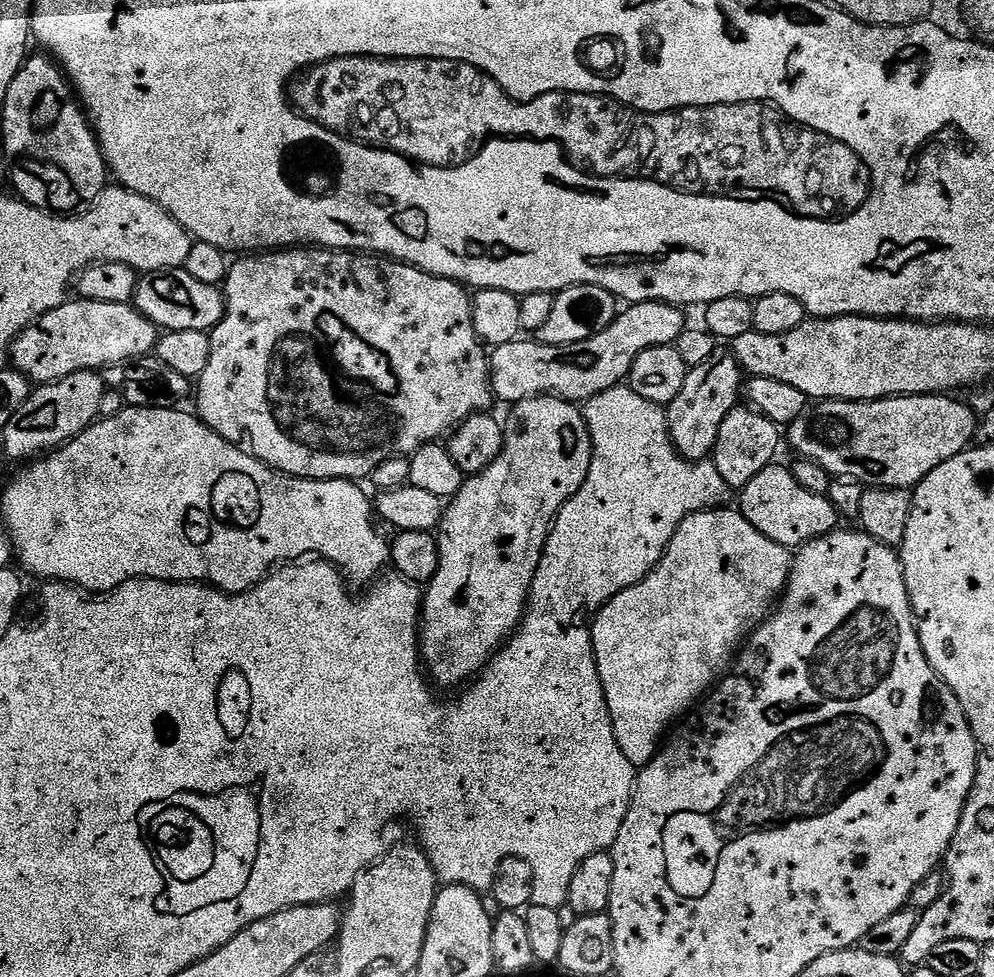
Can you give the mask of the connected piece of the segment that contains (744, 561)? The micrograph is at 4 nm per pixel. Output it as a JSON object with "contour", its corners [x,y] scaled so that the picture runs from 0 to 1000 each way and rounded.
{"contour":[[[725,518],[710,524],[700,524],[697,528],[691,528],[682,538],[676,554],[672,556],[667,571],[660,576],[659,583],[646,596],[626,604],[618,612],[614,612],[614,616],[610,616],[610,620],[606,620],[606,624],[596,636],[596,663],[600,666],[600,685],[604,691],[606,706],[614,727],[614,735],[618,743],[618,755],[622,755],[622,764],[626,764],[626,772],[630,772],[630,776],[634,776],[634,780],[642,788],[649,786],[660,775],[660,771],[664,769],[666,765],[664,752],[687,729],[694,728],[693,730],[695,730],[701,724],[705,713],[721,699],[725,689],[737,679],[745,660],[773,634],[779,619],[784,615],[789,601],[793,599],[793,593],[797,586],[798,566],[794,562],[783,559],[783,555],[775,555],[775,551],[771,551],[771,547],[759,542],[759,538],[755,538],[755,534],[751,534],[751,530],[742,522],[736,521],[735,524],[734,521],[735,519]]]}

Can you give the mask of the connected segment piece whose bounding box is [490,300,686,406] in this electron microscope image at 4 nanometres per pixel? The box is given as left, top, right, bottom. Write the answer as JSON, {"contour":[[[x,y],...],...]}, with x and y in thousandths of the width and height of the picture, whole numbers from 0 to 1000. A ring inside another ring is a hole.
{"contour":[[[664,307],[632,311],[613,336],[590,350],[573,354],[553,354],[539,346],[520,346],[500,352],[493,360],[495,404],[510,416],[537,409],[541,405],[562,405],[565,409],[590,411],[610,399],[627,394],[642,366],[655,356],[679,353],[690,329],[683,314]],[[531,347],[531,348],[527,348]]]}

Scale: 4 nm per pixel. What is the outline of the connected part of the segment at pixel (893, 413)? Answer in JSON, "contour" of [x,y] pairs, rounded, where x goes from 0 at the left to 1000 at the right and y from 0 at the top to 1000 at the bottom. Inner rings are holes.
{"contour":[[[943,403],[940,405],[894,405],[892,409],[830,409],[822,412],[820,415],[821,419],[818,417],[808,428],[800,430],[798,434],[792,435],[791,454],[792,458],[794,454],[801,462],[801,465],[804,465],[808,470],[827,477],[827,481],[831,481],[834,487],[838,489],[854,487],[855,490],[869,495],[865,497],[872,497],[873,499],[911,499],[918,502],[921,501],[923,495],[928,494],[941,479],[948,477],[948,473],[956,473],[956,469],[974,462],[976,455],[983,449],[983,423],[978,423],[968,410],[958,408],[962,407],[954,403]]]}

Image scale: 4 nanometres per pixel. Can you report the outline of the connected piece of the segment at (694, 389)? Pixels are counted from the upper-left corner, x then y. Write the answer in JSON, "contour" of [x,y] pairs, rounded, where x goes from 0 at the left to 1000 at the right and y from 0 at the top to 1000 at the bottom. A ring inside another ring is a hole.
{"contour":[[[721,358],[714,366],[710,366],[710,371],[706,371],[706,375],[693,380],[682,407],[678,407],[678,411],[670,418],[676,454],[689,471],[710,471],[719,464],[722,440],[726,440],[730,424],[742,416],[743,409],[740,408],[743,405],[745,408],[749,393],[751,383],[732,358]]]}

